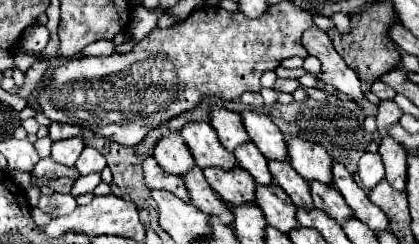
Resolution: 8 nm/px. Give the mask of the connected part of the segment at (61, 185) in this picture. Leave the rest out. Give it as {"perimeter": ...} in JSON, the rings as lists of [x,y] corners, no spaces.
{"perimeter":[[[64,177],[64,179],[52,179],[52,181],[48,181],[48,179],[36,179],[36,181],[38,181],[38,185],[50,185],[58,193],[70,193],[72,185],[76,183],[74,179],[68,179],[68,177]]]}

